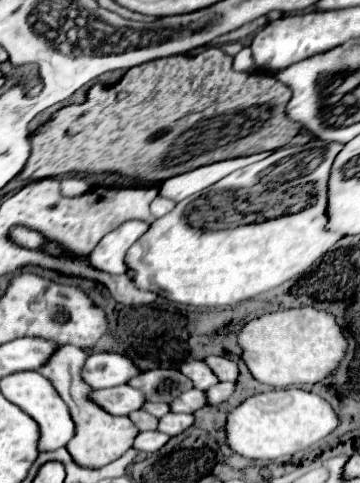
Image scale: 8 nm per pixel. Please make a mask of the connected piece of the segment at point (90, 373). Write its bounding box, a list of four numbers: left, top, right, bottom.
[84,352,142,388]

